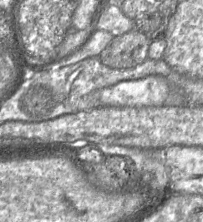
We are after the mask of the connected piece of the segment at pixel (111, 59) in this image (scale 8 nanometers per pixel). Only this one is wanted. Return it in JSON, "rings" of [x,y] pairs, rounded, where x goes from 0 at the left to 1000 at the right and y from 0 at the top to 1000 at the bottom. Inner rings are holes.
{"rings":[[[655,131],[571,162],[493,239],[493,275],[552,311],[640,311],[700,288],[729,261],[749,180],[714,149]]]}

